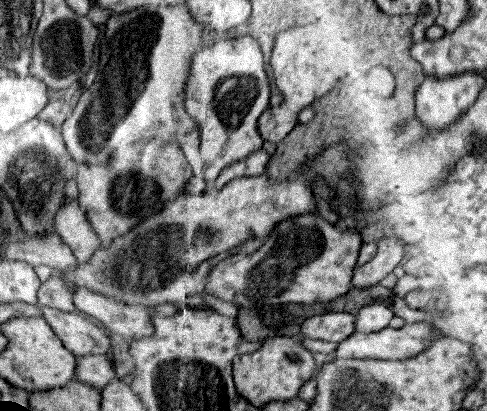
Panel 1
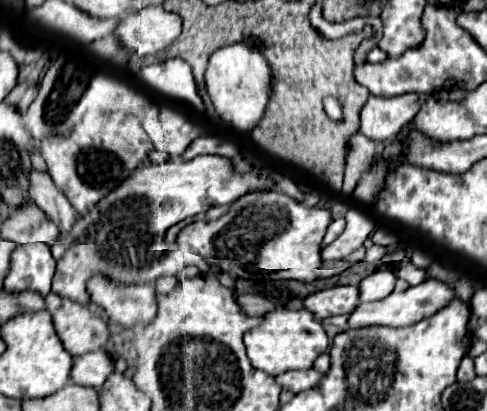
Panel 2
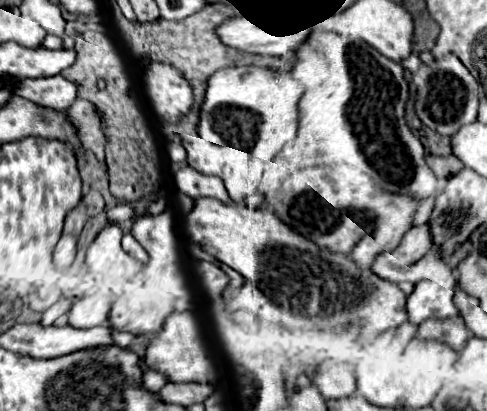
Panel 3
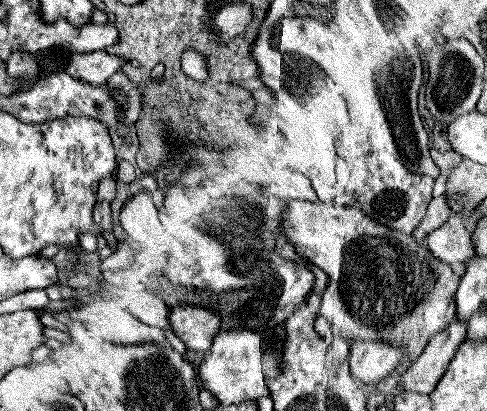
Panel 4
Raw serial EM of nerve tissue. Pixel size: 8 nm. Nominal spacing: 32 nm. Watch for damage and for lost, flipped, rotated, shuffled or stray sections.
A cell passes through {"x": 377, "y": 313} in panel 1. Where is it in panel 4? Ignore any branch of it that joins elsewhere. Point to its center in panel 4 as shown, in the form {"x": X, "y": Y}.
{"x": 149, "y": 310}

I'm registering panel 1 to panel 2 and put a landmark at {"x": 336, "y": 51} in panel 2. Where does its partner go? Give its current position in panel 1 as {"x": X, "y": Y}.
{"x": 392, "y": 26}

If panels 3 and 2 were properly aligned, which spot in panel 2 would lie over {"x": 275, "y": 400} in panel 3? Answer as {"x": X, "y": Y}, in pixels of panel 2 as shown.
{"x": 143, "y": 382}

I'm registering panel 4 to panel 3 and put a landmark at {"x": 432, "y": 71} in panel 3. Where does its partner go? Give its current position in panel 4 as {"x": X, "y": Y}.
{"x": 440, "y": 49}

